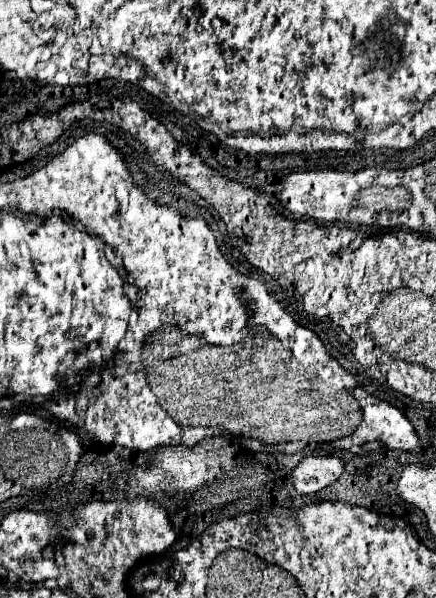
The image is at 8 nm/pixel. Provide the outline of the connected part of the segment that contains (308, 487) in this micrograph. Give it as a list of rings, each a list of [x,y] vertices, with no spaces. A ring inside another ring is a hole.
[[[304,457],[292,473],[294,489],[300,495],[312,495],[326,489],[344,473],[344,461],[338,457]]]

